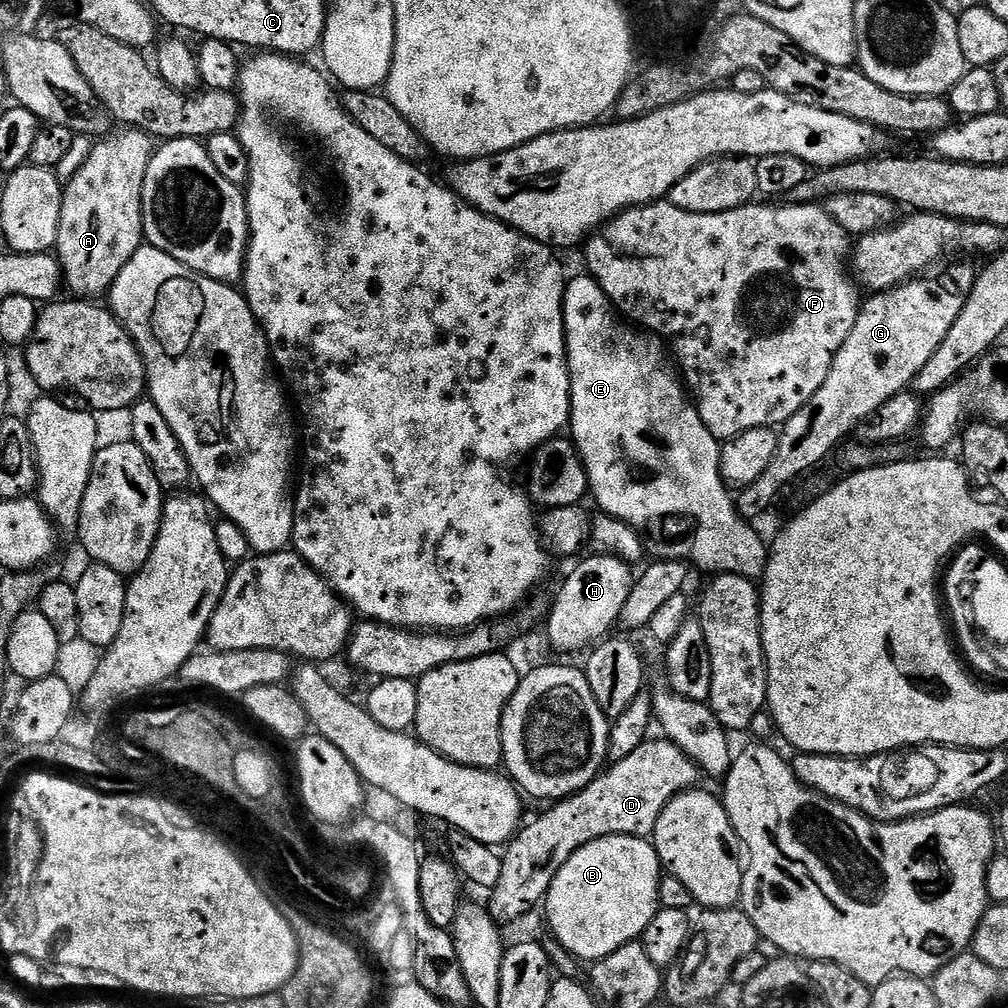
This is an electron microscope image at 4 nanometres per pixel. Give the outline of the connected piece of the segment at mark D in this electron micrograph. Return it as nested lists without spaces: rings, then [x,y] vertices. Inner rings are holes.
[[[667,738],[649,739],[642,746],[638,746],[633,754],[615,761],[590,781],[582,791],[553,803],[547,807],[550,809],[534,819],[528,826],[523,825],[516,836],[508,842],[504,850],[506,852],[503,851],[501,857],[500,878],[491,891],[492,904],[490,903],[490,906],[493,913],[500,916],[506,913],[508,908],[518,908],[528,903],[534,894],[538,900],[543,899],[557,874],[559,862],[590,841],[606,836],[651,837],[662,810],[677,795],[674,790],[676,784],[685,784],[688,789],[691,789],[697,785],[695,783],[701,774],[699,765],[696,765],[684,751]]]

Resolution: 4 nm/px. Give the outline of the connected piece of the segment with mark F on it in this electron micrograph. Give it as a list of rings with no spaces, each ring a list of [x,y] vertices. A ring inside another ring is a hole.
[[[656,202],[651,206],[640,206],[635,210],[628,210],[623,214],[617,215],[615,218],[609,220],[607,224],[603,225],[603,227],[601,227],[595,234],[589,235],[586,240],[588,249],[585,250],[584,256],[586,259],[588,259],[589,269],[587,268],[587,271],[590,273],[592,279],[600,283],[600,289],[602,289],[603,292],[606,293],[609,300],[612,301],[613,305],[615,305],[615,307],[619,309],[619,311],[623,313],[623,315],[627,317],[627,319],[631,321],[633,325],[639,326],[641,329],[655,334],[661,341],[663,341],[665,345],[667,345],[666,343],[668,343],[669,346],[672,347],[672,352],[674,355],[676,355],[677,362],[680,363],[681,373],[679,372],[679,375],[682,377],[683,383],[686,385],[687,391],[690,393],[691,399],[694,401],[694,407],[697,414],[700,415],[702,422],[710,430],[710,434],[716,437],[717,441],[720,442],[733,440],[735,436],[741,436],[743,432],[749,432],[750,430],[754,430],[755,428],[766,428],[769,426],[783,425],[784,421],[788,420],[792,415],[794,415],[794,413],[798,411],[799,408],[806,406],[806,402],[810,402],[810,398],[818,390],[818,386],[822,386],[822,382],[826,382],[826,374],[828,373],[830,366],[834,362],[836,351],[840,349],[842,342],[848,337],[850,330],[852,329],[854,322],[856,321],[856,313],[858,311],[858,300],[856,304],[857,285],[855,283],[853,283],[854,285],[852,285],[851,282],[848,281],[847,274],[844,273],[844,255],[846,255],[847,252],[849,255],[850,244],[848,248],[849,237],[846,235],[843,226],[835,220],[831,213],[821,207],[821,205],[819,208],[819,203],[784,203],[788,202],[753,202],[750,204],[744,204],[743,206],[741,206],[741,208],[735,208],[734,210],[730,210],[729,212],[719,212],[718,214],[694,214],[693,212],[687,212],[686,210],[678,210],[678,206],[674,206],[673,204],[669,204],[667,202]]]

